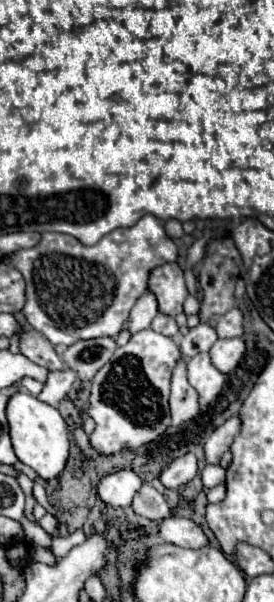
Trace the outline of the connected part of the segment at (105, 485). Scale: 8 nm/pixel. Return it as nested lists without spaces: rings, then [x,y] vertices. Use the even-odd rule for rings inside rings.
[[[120,470],[108,474],[98,484],[98,496],[104,504],[112,508],[124,508],[132,504],[134,494],[142,488],[144,480],[132,470]]]

